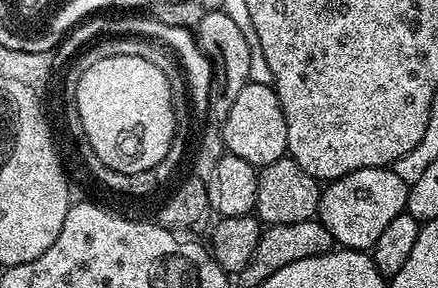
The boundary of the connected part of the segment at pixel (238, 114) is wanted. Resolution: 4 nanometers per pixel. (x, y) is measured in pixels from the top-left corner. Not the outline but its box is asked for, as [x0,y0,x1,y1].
[221,80,287,168]

